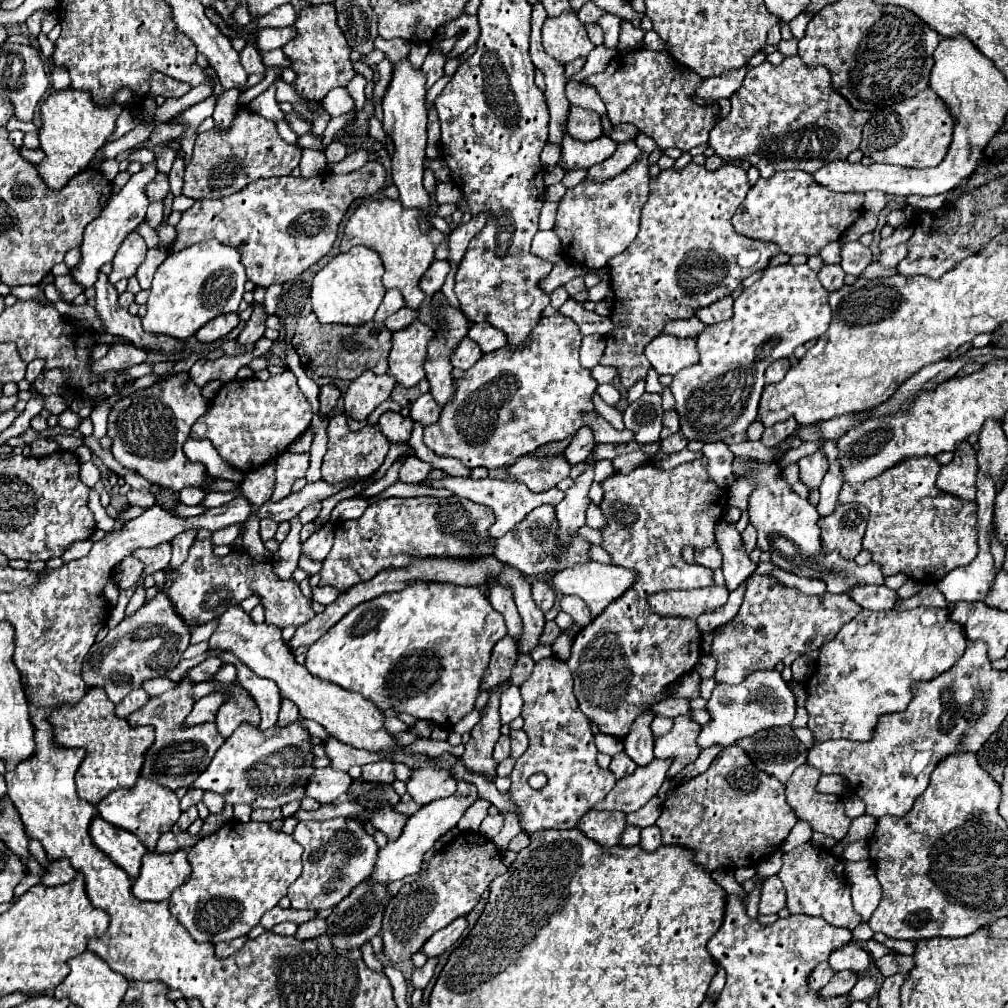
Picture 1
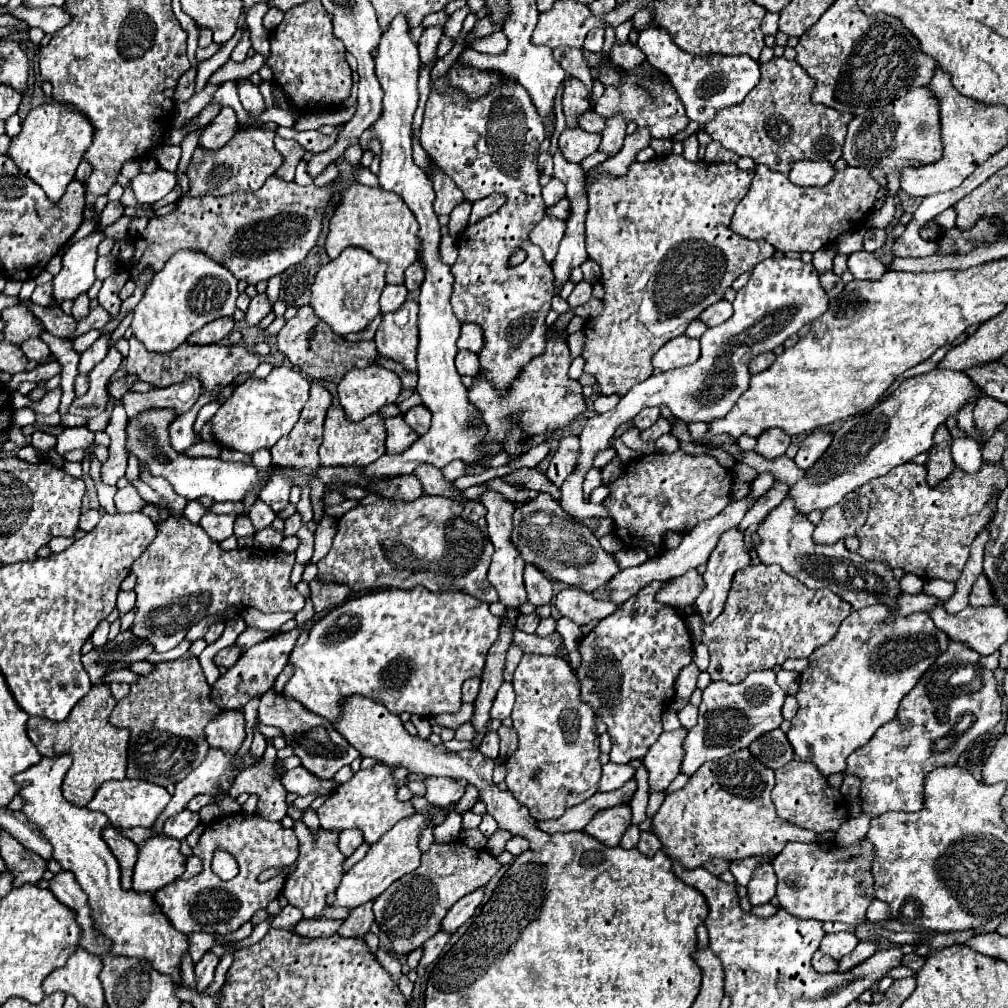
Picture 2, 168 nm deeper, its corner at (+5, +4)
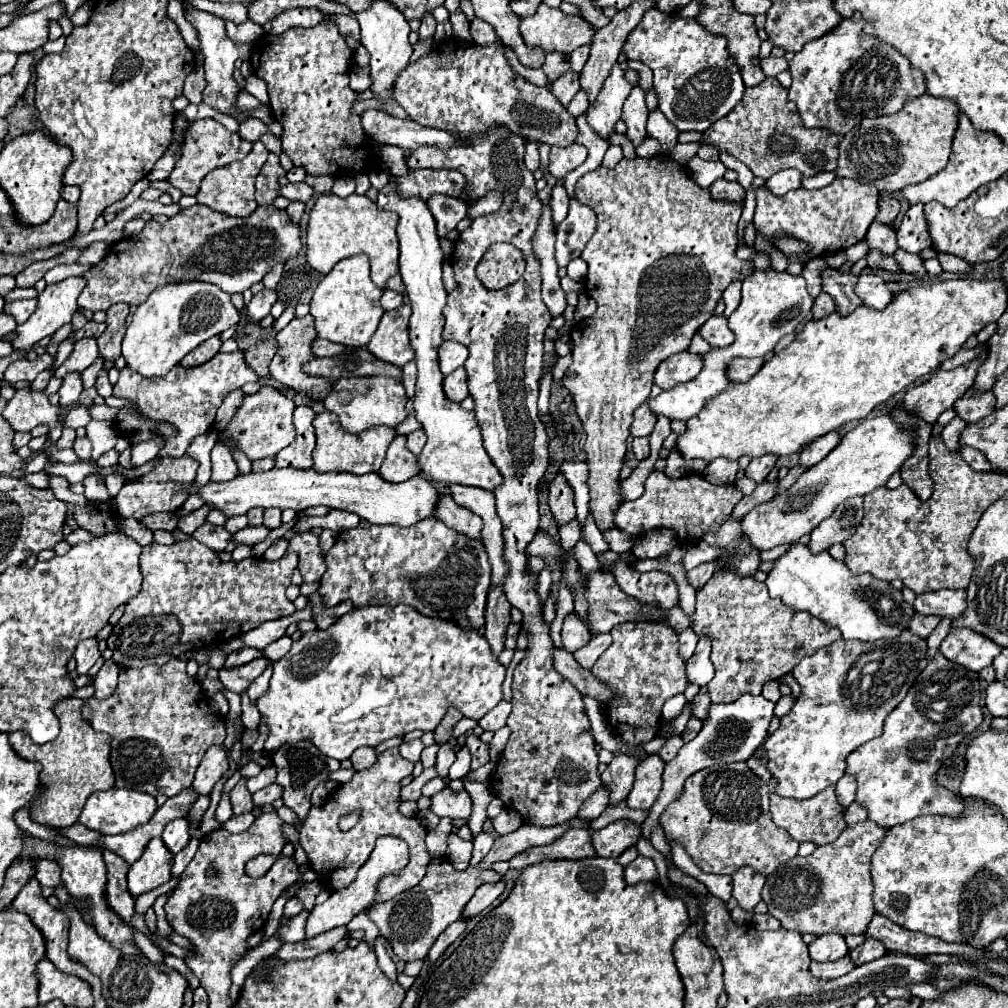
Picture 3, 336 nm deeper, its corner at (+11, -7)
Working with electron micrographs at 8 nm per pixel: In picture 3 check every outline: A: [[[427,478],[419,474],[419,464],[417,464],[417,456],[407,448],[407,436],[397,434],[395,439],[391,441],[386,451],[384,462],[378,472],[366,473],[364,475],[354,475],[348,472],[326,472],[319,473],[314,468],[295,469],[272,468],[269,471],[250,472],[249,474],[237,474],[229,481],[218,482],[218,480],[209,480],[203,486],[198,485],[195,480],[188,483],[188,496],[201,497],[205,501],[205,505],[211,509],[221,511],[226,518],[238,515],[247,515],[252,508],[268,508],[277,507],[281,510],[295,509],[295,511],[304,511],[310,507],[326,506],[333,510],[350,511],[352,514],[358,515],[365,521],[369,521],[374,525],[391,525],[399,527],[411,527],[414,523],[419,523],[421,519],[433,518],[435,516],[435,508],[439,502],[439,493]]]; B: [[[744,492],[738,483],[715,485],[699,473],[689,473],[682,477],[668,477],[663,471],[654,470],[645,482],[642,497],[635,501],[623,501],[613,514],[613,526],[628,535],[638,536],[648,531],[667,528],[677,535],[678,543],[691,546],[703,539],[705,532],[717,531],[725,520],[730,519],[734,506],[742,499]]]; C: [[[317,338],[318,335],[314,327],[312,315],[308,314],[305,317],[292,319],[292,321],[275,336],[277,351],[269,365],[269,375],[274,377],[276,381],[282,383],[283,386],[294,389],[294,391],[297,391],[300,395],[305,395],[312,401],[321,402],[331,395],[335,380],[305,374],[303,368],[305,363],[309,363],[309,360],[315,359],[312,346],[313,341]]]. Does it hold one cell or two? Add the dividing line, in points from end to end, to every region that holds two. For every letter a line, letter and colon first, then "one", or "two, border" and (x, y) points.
A: two, border (377, 472), (387, 481), (396, 483), (419, 474)
B: one
C: one

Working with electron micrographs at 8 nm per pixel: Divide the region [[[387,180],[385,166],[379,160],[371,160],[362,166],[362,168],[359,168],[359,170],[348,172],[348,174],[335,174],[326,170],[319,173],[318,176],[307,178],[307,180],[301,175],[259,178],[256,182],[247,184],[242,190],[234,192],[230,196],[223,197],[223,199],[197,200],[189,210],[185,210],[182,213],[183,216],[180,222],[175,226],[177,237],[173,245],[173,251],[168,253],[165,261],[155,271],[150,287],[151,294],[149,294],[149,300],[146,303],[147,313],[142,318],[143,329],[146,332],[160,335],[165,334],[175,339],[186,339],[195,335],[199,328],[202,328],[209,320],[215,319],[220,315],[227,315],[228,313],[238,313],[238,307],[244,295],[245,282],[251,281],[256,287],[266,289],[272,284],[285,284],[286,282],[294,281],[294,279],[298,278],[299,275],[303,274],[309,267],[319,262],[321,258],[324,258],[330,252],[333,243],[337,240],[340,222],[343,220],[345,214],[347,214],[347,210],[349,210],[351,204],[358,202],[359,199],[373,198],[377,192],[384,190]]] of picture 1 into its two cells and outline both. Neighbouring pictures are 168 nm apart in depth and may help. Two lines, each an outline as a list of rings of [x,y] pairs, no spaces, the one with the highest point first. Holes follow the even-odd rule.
[[[371,160],[359,170],[348,174],[335,174],[326,170],[307,180],[301,175],[259,178],[230,196],[223,199],[197,200],[189,210],[185,210],[175,226],[177,237],[173,251],[181,251],[207,240],[219,240],[222,244],[239,250],[247,279],[256,287],[266,289],[272,284],[285,284],[294,281],[330,252],[337,240],[340,222],[351,204],[359,199],[373,198],[377,192],[384,190],[387,180],[385,166],[379,160]]]
[[[207,240],[181,251],[170,251],[155,271],[147,300],[143,329],[154,334],[186,339],[195,335],[209,320],[228,313],[238,313],[247,282],[241,253],[219,240]]]

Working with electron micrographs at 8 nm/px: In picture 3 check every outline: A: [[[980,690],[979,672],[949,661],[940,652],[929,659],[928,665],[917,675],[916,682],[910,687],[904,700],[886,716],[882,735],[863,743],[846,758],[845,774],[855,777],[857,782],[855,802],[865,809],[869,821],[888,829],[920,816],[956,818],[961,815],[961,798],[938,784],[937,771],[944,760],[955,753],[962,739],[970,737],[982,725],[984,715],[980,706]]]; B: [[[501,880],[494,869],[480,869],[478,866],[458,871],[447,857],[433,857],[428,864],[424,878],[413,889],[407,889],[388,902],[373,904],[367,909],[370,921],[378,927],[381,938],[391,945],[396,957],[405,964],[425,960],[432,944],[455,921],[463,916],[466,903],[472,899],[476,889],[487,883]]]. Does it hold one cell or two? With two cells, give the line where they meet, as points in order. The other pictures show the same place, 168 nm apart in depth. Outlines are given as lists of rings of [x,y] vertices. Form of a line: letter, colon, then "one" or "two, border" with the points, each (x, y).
A: one
B: one

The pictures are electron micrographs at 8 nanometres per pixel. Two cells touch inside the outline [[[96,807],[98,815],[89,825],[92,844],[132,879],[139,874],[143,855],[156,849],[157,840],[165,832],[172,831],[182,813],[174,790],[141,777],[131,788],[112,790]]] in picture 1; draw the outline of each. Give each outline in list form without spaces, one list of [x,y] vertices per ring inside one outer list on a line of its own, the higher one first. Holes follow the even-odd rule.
[[[139,777],[135,786],[131,788],[112,790],[96,807],[98,815],[103,820],[113,824],[116,828],[123,828],[123,830],[135,834],[149,852],[156,849],[157,840],[161,835],[172,831],[182,813],[180,799],[177,798],[174,790],[164,788],[161,784],[152,783],[152,781],[141,777]]]
[[[97,815],[89,825],[89,836],[92,844],[127,872],[129,877],[135,879],[138,876],[141,859],[147,849],[135,834],[123,828],[116,828]]]

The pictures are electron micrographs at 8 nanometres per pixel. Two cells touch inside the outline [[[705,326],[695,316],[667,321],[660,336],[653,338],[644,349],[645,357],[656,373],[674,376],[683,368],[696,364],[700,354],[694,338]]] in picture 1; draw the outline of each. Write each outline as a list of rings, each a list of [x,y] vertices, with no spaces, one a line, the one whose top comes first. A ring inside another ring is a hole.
[[[692,316],[687,319],[672,319],[664,324],[662,333],[677,336],[679,338],[695,338],[704,330],[706,324],[703,324],[697,317]]]
[[[664,333],[645,346],[644,354],[659,375],[674,376],[683,368],[688,368],[700,360],[694,338],[679,338]]]

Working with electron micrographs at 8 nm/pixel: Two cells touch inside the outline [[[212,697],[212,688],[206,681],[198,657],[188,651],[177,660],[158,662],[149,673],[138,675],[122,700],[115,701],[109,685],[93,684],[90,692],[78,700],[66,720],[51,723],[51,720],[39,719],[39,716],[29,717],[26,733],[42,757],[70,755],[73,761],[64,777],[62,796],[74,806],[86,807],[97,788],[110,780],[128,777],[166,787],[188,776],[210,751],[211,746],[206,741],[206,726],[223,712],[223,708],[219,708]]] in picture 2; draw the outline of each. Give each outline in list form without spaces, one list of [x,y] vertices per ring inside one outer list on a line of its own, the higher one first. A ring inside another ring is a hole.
[[[186,652],[177,660],[158,662],[152,671],[138,678],[130,684],[127,696],[115,701],[108,720],[114,727],[123,727],[130,732],[127,744],[127,771],[129,779],[146,780],[151,784],[166,787],[168,784],[177,784],[198,767],[210,751],[206,741],[205,728],[214,718],[223,712],[223,708],[212,700],[212,688],[206,681],[204,671],[198,657]]]
[[[93,684],[90,692],[75,704],[73,711],[61,723],[29,717],[26,733],[42,757],[53,758],[70,755],[72,765],[64,777],[62,796],[74,806],[86,807],[97,788],[110,780],[127,778],[127,744],[130,732],[123,727],[109,724],[109,716],[114,709],[115,698],[109,685]]]

